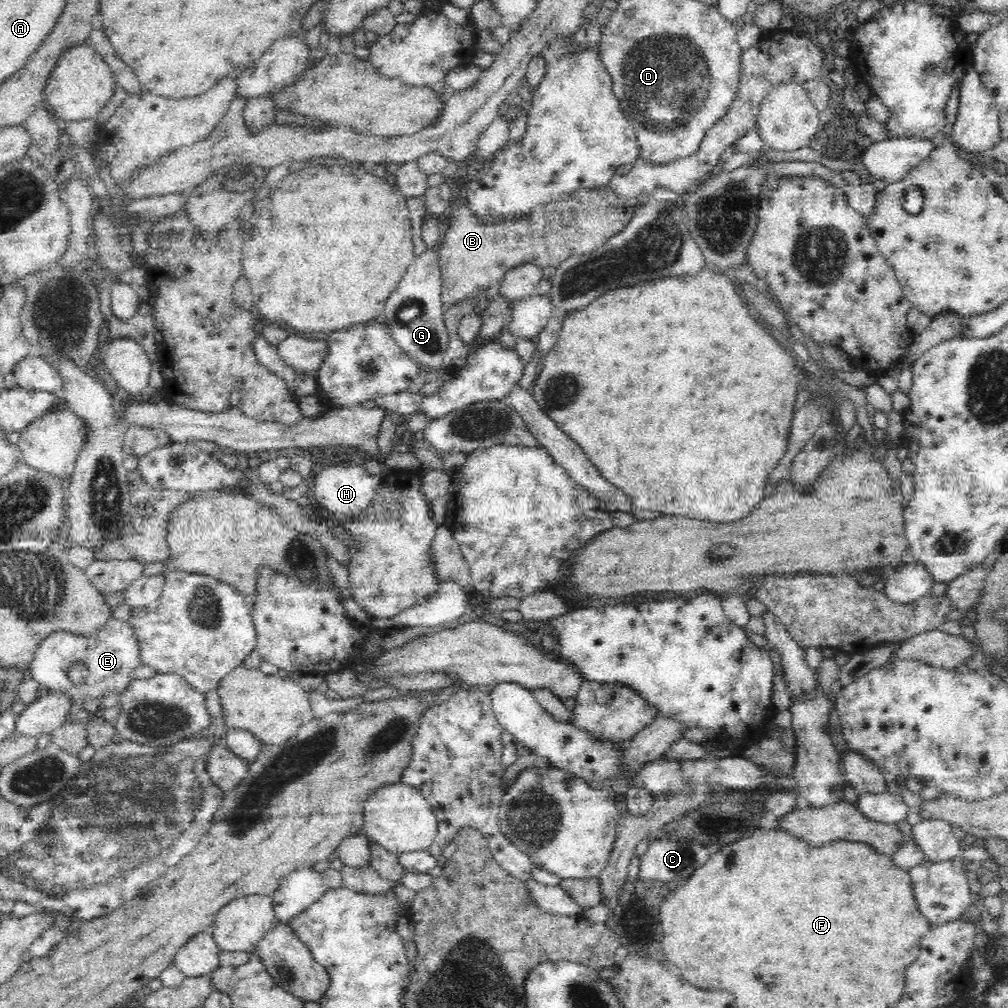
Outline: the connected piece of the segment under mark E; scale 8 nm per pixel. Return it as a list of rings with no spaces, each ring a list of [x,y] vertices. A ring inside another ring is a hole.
[[[111,620],[104,626],[104,628],[98,630],[94,635],[78,635],[72,632],[58,631],[48,635],[37,649],[35,658],[30,664],[31,677],[39,684],[43,684],[49,688],[49,690],[64,691],[64,693],[70,693],[72,699],[74,699],[74,710],[68,714],[66,722],[72,722],[72,720],[79,720],[88,724],[90,712],[87,712],[83,704],[86,703],[86,698],[99,698],[101,699],[108,694],[114,696],[121,695],[121,692],[128,686],[128,683],[132,680],[130,678],[131,673],[140,666],[140,646],[138,644],[137,636],[134,635],[132,627],[128,622],[122,622],[122,620]],[[77,665],[84,665],[84,669],[87,670],[85,677],[81,681],[74,681],[70,677],[70,669]]]

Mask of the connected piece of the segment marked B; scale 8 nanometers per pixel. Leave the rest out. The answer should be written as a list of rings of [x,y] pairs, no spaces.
[[[604,185],[597,189],[578,189],[562,199],[550,204],[536,206],[536,209],[528,213],[509,215],[496,222],[484,222],[476,211],[472,210],[468,201],[461,207],[456,206],[452,216],[448,216],[448,229],[442,233],[444,241],[437,250],[437,263],[442,277],[442,301],[445,308],[457,305],[464,299],[484,292],[492,284],[500,283],[510,270],[524,263],[538,264],[544,268],[557,266],[572,255],[590,254],[600,249],[606,242],[620,234],[632,220],[636,212],[636,206],[640,202],[637,198],[616,196],[610,187]]]

